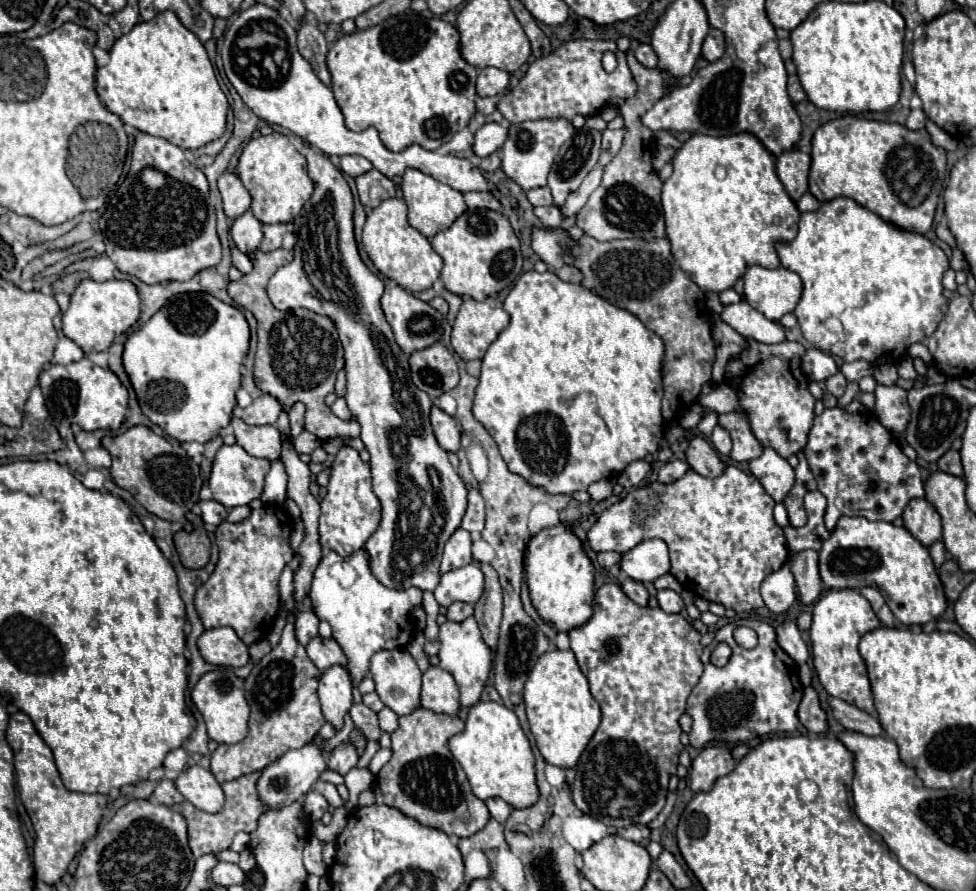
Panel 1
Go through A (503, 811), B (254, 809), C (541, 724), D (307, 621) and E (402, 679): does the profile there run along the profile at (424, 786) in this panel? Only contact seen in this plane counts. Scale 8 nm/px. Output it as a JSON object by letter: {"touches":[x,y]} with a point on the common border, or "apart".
{"A":{"touches":[487,808]},"B":"apart","C":"apart","D":"apart","E":{"touches":[409,712]}}

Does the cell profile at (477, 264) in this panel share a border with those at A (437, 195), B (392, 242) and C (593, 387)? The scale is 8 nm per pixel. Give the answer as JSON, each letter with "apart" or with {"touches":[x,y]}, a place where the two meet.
{"A":{"touches":[449,226]},"B":{"touches":[439,255]},"C":{"touches":[517,278]}}

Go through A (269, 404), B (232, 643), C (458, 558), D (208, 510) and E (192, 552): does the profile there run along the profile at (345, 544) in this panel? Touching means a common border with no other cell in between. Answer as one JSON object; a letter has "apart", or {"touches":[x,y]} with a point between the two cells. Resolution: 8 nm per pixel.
{"A":"apart","B":"apart","C":"apart","D":"apart","E":"apart"}

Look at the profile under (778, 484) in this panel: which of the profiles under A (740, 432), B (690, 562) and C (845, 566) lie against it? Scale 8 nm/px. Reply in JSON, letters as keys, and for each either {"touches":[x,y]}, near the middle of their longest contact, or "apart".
{"A":{"touches":[757,456]},"B":{"touches":[764,489]},"C":"apart"}

